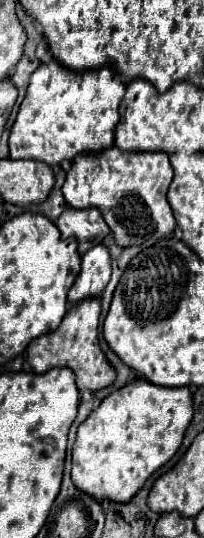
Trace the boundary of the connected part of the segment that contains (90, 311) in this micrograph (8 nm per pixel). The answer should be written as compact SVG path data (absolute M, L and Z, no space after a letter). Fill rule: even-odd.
M91 297L91 301L81 301L79 305L69 309L63 323L55 331L45 333L43 337L37 337L35 341L31 341L31 345L27 347L27 355L33 371L45 373L53 367L69 367L77 375L79 391L85 391L85 389L97 391L97 389L109 387L115 381L117 373L113 365L107 361L99 345L99 333L97 333L99 313L101 313L101 303L97 297Z

